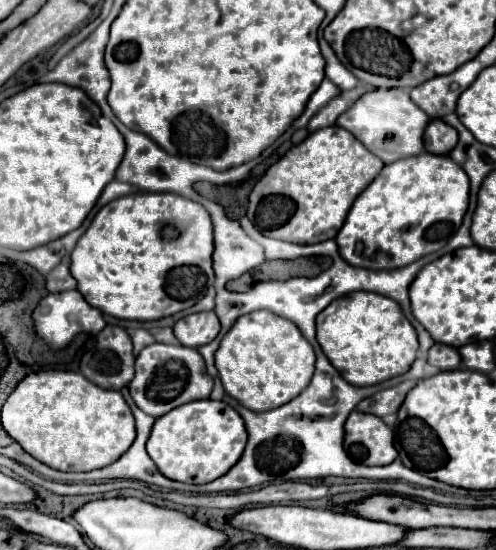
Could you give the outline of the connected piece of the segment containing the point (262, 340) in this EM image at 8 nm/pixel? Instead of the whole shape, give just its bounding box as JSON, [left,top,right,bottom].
[216,310,314,412]

